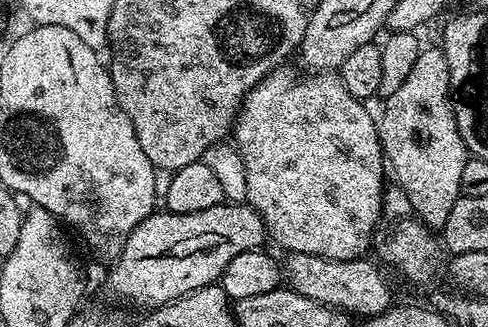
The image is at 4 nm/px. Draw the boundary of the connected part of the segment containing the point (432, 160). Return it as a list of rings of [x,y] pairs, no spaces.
[[[440,46],[422,47],[419,58],[415,58],[411,74],[407,74],[403,86],[388,96],[384,104],[381,116],[379,112],[381,151],[385,153],[392,179],[394,176],[397,179],[394,180],[396,187],[402,188],[407,194],[412,215],[431,229],[444,229],[447,217],[451,215],[451,206],[455,206],[455,202],[462,196],[463,166],[471,159],[471,153],[457,129],[453,106],[449,102],[449,71],[444,50]]]

